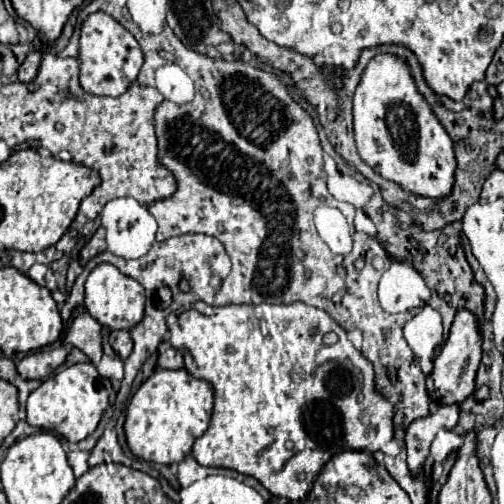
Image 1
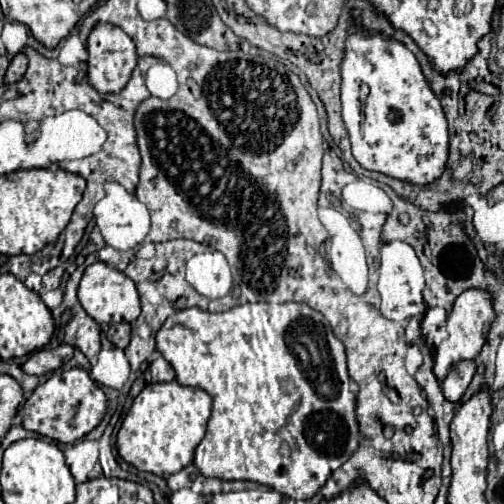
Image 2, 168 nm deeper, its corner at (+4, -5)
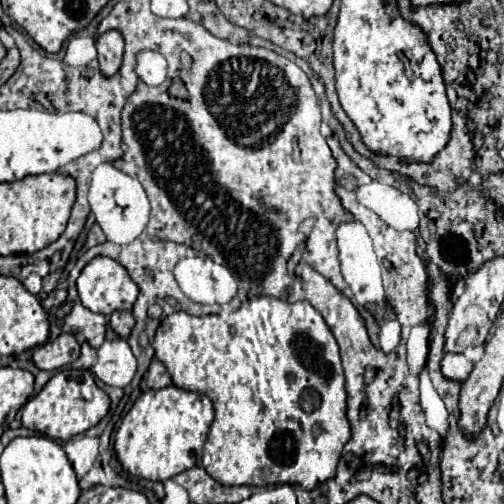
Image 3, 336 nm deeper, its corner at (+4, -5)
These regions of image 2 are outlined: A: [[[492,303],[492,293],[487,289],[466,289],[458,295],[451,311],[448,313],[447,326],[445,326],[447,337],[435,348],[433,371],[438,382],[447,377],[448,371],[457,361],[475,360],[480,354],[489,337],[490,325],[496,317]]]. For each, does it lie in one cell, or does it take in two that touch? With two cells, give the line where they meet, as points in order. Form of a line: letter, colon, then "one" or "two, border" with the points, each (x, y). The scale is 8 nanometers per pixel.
A: one

